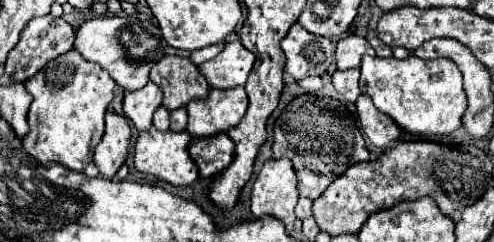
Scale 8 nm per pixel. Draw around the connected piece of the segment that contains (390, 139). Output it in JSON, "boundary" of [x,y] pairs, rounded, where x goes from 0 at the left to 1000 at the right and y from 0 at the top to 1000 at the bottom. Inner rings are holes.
{"boundary":[[[729,393],[729,409],[721,409],[721,475],[733,508],[737,558],[761,599],[761,607],[789,607],[798,599],[814,541],[802,508],[794,508],[794,492],[785,492],[785,475],[769,467],[753,409],[745,393]]]}

